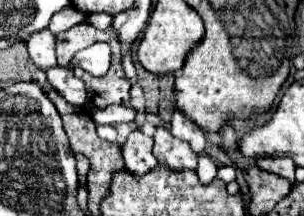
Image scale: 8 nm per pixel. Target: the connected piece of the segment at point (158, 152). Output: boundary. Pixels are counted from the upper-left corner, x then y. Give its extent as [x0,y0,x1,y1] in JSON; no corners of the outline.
[153,127,197,173]

